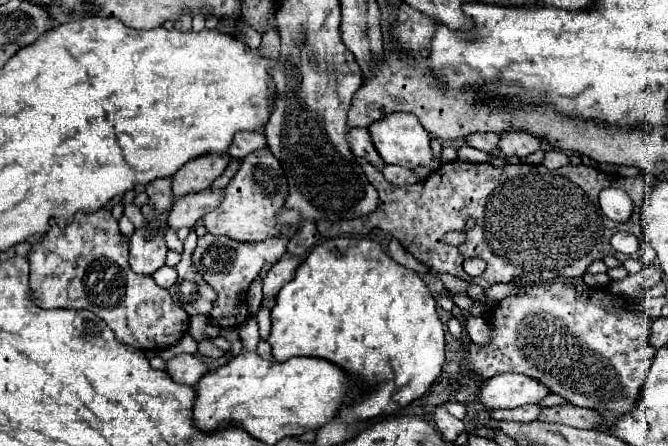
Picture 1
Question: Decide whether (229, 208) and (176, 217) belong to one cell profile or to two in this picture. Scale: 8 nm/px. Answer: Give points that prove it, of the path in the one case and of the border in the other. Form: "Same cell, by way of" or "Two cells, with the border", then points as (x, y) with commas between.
Two cells, with the border (201, 223), (203, 216), (207, 214), (207, 212), (214, 210), (221, 203), (222, 189)

